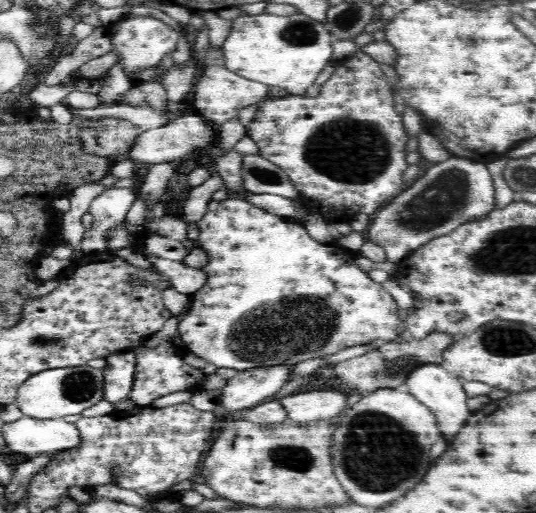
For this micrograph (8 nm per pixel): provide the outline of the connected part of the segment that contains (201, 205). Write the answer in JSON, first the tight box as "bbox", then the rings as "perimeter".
{"bbox":[182,161,224,223],"perimeter":[[[212,161],[204,167],[210,171],[210,179],[202,185],[192,187],[189,198],[185,201],[182,218],[188,223],[197,223],[206,213],[208,202],[212,199],[216,190],[224,188],[224,182],[214,168]]]}

